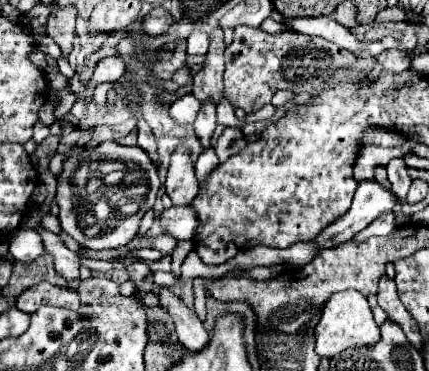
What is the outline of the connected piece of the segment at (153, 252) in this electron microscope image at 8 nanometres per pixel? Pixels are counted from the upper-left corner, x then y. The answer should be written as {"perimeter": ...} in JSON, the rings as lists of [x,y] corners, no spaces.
{"perimeter":[[[137,249],[137,251],[129,251],[125,257],[137,257],[143,261],[157,261],[163,257],[163,253],[159,253],[157,249]]]}

